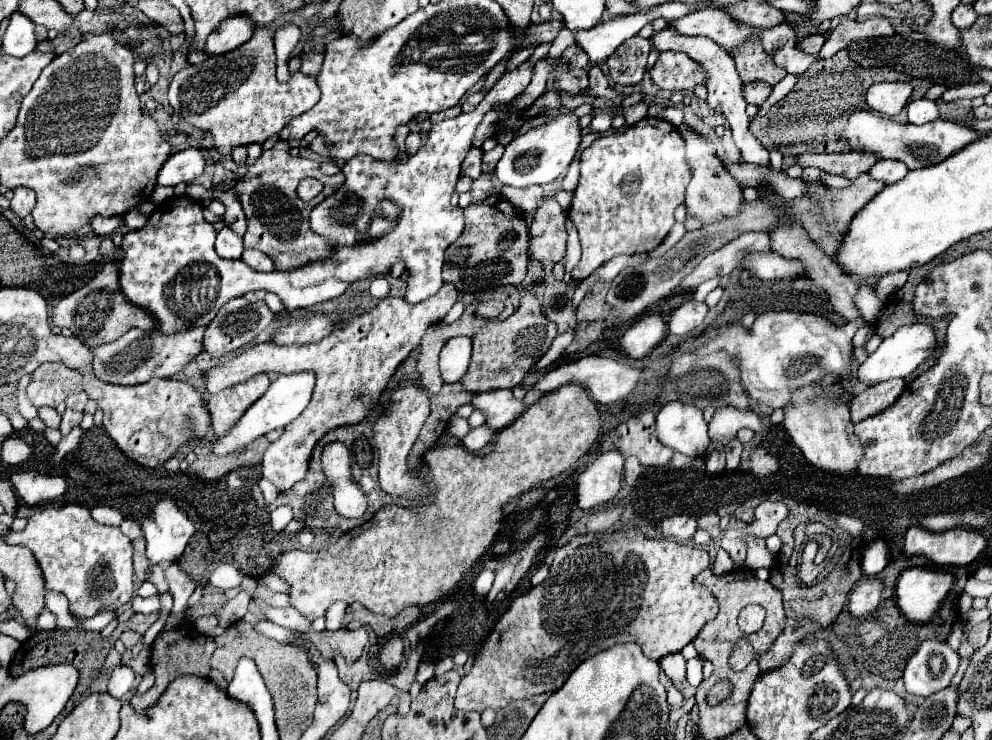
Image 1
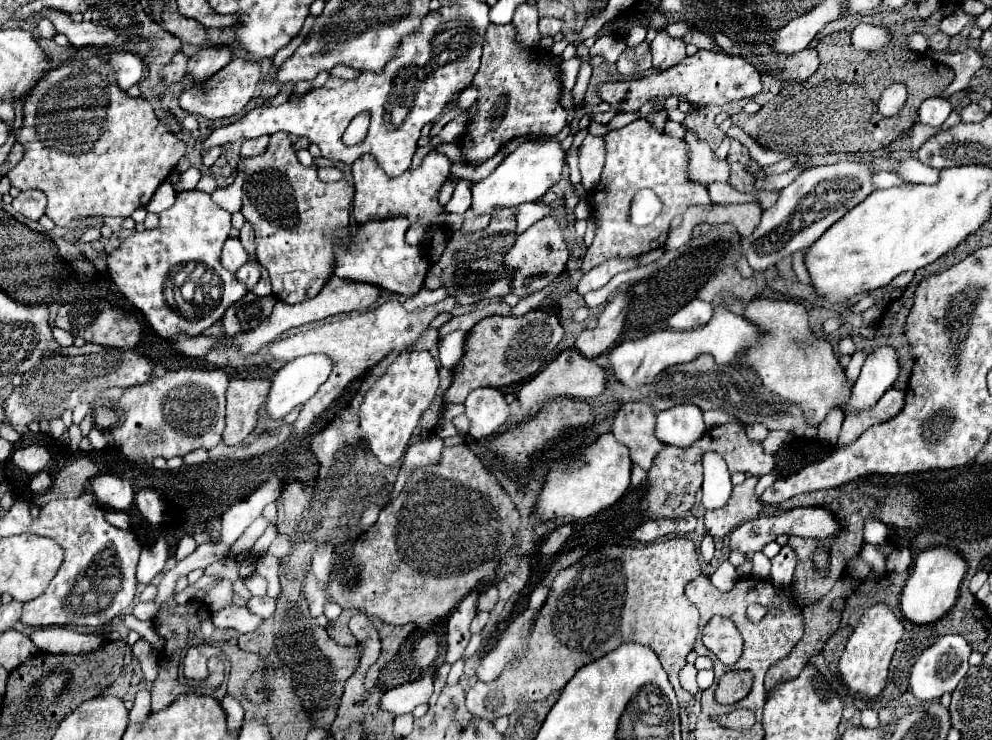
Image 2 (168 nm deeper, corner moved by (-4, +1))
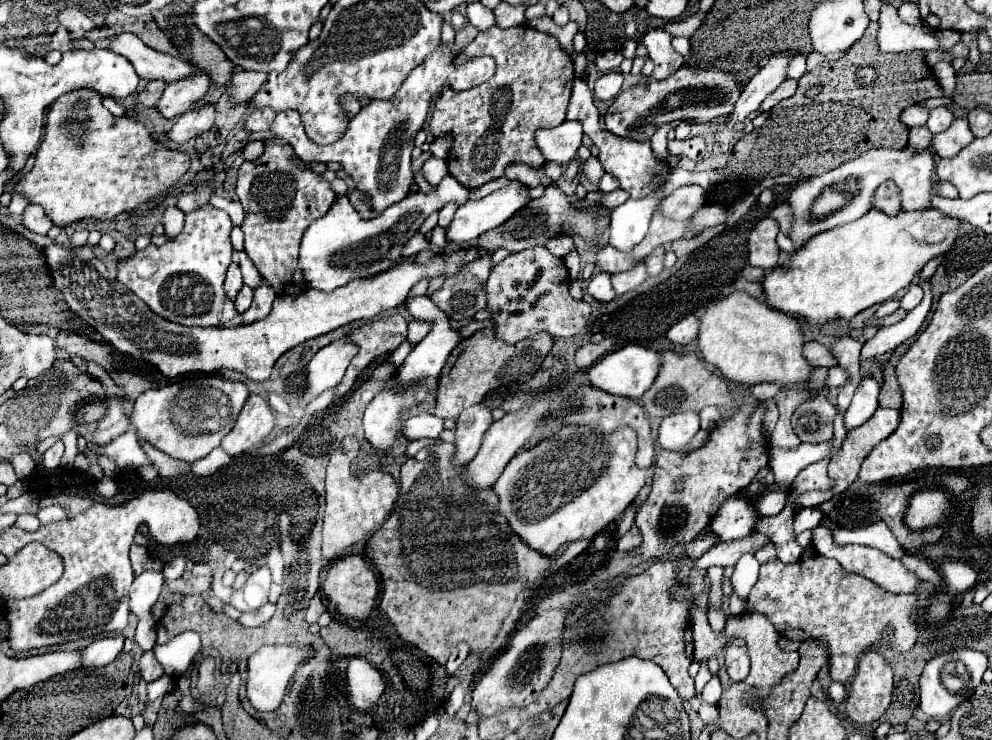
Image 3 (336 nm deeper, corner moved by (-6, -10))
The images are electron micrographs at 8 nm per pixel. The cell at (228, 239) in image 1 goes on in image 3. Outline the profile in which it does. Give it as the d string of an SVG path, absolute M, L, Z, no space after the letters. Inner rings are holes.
M231 264L229 270L227 270L227 278L225 278L225 294L227 298L233 302L239 294L243 286L243 280L241 280L241 272L239 272L239 266L237 264Z

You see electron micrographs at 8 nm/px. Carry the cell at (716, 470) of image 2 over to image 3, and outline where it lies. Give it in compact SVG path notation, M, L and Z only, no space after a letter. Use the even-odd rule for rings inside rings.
M729 496L711 520L711 530L719 536L721 542L739 540L753 532L757 524L757 510L743 496Z

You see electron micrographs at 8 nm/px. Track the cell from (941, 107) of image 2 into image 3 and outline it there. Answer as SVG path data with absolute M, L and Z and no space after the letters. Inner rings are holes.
M935 108L931 110L929 114L929 120L927 120L927 128L933 132L933 134L939 134L943 130L947 130L953 122L953 114L947 110L947 108Z

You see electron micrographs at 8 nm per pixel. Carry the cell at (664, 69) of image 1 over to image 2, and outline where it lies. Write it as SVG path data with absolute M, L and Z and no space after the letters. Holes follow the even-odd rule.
M663 31L651 41L651 53L653 53L653 69L655 71L667 71L687 57L685 43L681 39L663 41Z

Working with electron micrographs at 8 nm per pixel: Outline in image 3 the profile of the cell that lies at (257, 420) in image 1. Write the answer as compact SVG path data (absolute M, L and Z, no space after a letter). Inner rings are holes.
M347 338L335 340L325 348L321 348L307 364L307 390L303 398L311 402L323 390L335 388L341 382L349 362L357 352L359 348Z

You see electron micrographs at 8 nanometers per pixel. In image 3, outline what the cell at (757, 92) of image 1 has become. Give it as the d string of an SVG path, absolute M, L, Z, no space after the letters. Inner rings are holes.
M679 68L665 80L655 80L653 76L643 78L639 84L621 92L621 96L609 106L605 114L605 128L621 138L635 142L649 142L655 130L663 124L669 124L677 118L691 116L697 124L707 124L719 116L727 116L739 98L739 84L735 78L721 70L697 70L697 68ZM639 120L639 126L633 126Z

